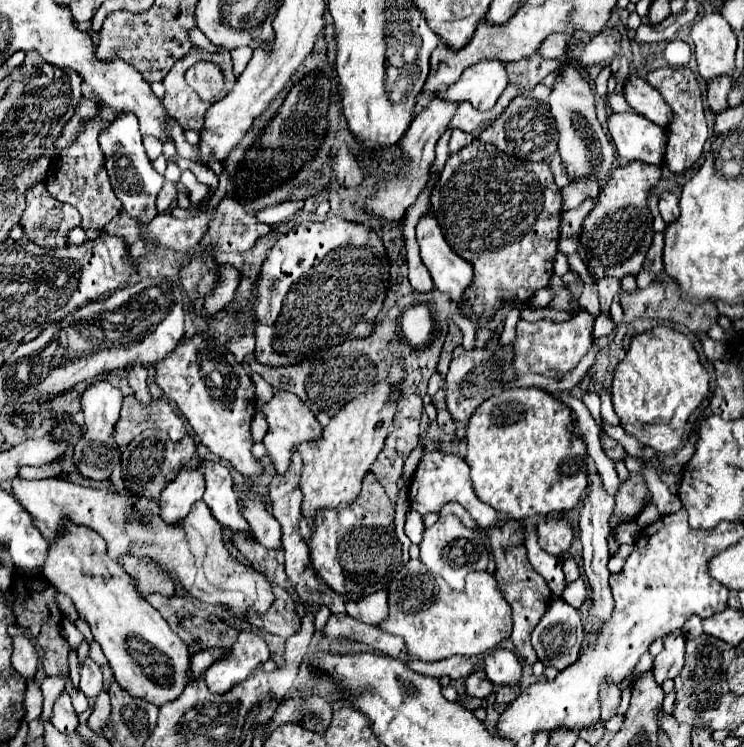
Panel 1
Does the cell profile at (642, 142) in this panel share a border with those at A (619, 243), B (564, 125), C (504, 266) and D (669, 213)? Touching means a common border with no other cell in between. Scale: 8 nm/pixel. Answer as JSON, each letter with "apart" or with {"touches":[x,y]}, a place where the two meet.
{"A":{"touches":[645,162]},"B":{"touches":[612,143]},"C":"apart","D":"apart"}

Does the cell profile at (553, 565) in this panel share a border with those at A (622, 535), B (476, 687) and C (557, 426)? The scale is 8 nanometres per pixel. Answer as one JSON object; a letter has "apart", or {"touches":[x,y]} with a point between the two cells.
{"A":"apart","B":"apart","C":{"touches":[529,518]}}

